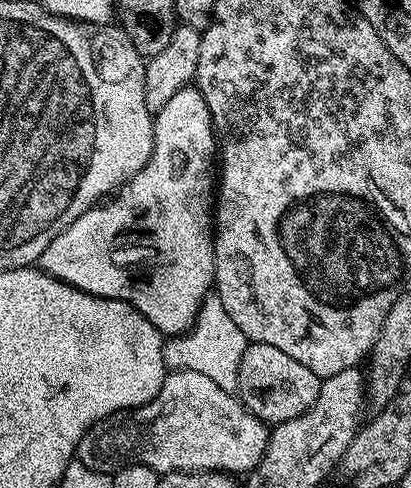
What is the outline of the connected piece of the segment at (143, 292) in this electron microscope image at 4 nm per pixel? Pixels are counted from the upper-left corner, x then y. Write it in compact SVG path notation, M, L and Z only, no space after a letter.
M196 87L181 89L172 97L171 102L163 107L161 111L153 114L154 118L154 150L146 164L139 173L127 181L121 189L117 190L115 199L111 205L107 203L99 204L93 209L89 209L76 223L72 223L52 243L48 243L46 250L42 252L40 258L41 268L49 277L55 277L57 281L63 281L66 285L76 287L85 293L91 293L97 297L107 297L128 303L136 307L156 327L159 333L167 338L177 337L178 334L186 332L193 325L198 308L206 300L214 284L214 223L212 220L212 190L216 185L216 138L214 136L214 124L212 115L208 111L208 103L204 103L204 95Z

